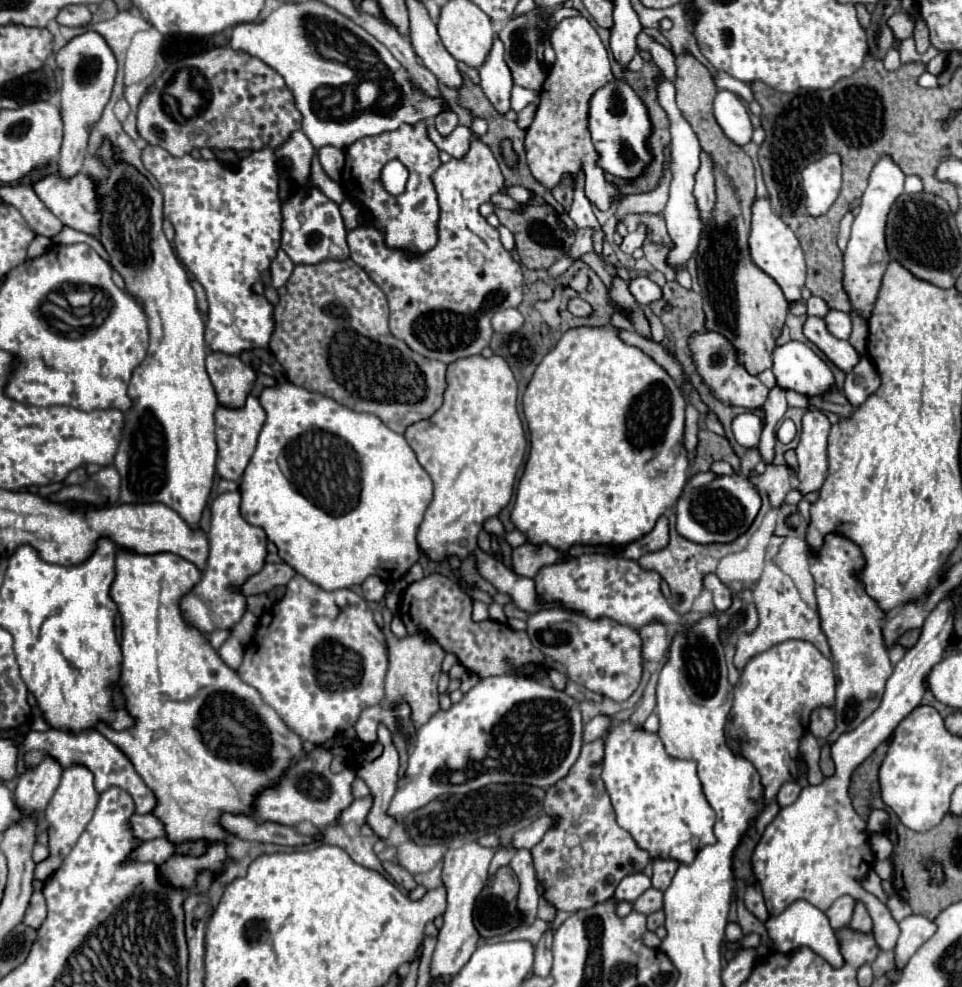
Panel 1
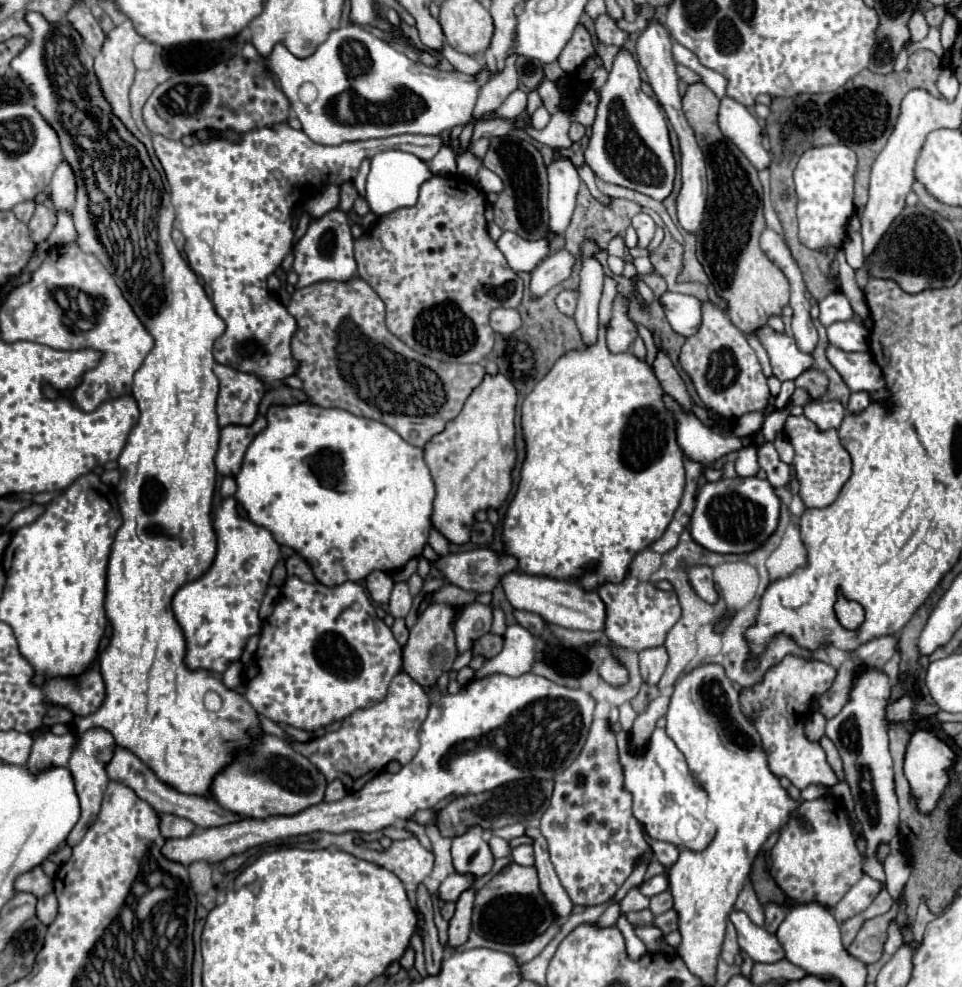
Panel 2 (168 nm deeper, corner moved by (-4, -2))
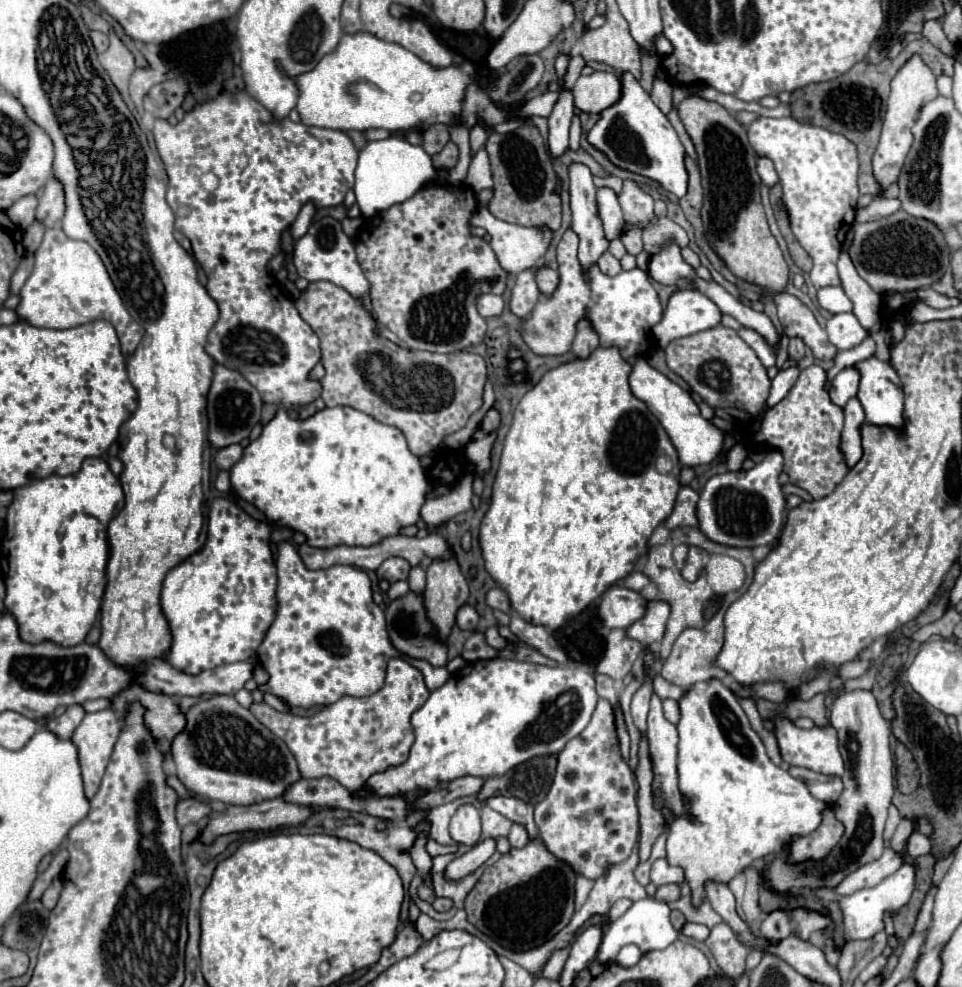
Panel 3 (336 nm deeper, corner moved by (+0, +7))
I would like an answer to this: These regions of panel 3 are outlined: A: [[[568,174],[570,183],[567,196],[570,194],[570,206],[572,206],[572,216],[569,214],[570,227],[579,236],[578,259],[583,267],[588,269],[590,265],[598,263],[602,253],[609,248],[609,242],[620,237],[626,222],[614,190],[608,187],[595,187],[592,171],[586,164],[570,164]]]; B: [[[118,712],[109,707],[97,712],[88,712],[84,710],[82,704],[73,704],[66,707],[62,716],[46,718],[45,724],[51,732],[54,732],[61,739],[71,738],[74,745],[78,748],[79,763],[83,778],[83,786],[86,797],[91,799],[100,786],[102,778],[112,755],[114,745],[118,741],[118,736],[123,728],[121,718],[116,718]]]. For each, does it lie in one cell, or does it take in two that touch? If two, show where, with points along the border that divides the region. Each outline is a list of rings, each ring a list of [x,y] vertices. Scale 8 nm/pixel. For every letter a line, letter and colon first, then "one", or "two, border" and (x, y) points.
A: two, border (597, 187), (595, 190), (597, 216), (601, 221), (603, 235), (609, 241)
B: two, border (87, 713), (81, 718), (71, 737)

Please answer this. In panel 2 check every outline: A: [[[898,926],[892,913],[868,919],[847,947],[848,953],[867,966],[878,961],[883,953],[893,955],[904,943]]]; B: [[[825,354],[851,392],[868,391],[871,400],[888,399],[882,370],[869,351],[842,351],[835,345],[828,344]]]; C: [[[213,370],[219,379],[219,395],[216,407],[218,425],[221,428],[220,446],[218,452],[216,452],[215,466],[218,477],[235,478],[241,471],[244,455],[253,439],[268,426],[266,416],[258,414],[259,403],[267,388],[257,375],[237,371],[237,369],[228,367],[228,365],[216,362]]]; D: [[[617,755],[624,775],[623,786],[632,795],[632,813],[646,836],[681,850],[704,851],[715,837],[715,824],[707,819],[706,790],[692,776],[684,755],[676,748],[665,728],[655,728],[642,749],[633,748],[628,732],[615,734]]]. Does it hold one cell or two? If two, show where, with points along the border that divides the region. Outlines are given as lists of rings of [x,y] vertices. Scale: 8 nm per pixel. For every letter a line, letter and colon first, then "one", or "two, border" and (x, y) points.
A: two, border (892, 916), (887, 925), (885, 940), (882, 946), (883, 952)
B: one
C: two, border (259, 414), (250, 425), (224, 425), (221, 428)
D: one

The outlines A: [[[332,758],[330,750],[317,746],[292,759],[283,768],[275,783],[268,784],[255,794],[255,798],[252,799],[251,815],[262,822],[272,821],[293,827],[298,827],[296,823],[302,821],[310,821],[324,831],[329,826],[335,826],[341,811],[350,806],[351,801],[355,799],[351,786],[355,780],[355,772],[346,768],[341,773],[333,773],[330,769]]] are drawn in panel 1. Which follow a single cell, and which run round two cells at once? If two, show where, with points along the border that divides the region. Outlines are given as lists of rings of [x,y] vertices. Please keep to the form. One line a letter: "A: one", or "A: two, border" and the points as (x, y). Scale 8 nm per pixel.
A: one

